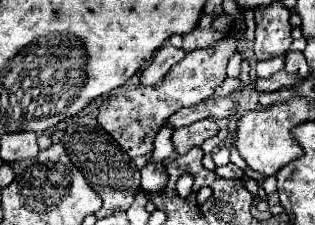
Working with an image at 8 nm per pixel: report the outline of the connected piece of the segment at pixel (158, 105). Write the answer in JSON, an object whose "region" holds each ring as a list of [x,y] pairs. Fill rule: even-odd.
{"region":[[[225,38],[225,40],[219,40],[215,46],[193,50],[167,72],[161,84],[137,86],[133,90],[125,88],[125,90],[113,92],[109,98],[101,102],[97,122],[121,144],[121,148],[131,158],[153,152],[153,138],[159,132],[159,128],[165,124],[165,120],[183,106],[195,106],[211,98],[215,88],[227,78],[225,68],[237,44],[239,44],[237,38]]]}

